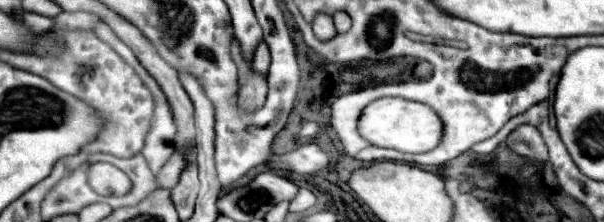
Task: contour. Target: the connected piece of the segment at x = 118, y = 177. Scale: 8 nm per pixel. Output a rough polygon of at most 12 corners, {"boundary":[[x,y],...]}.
{"boundary":[[105,162],[89,164],[89,186],[105,196],[129,192],[131,180]]}

